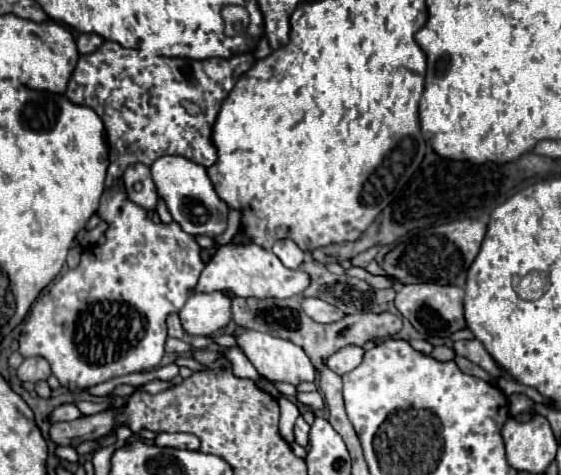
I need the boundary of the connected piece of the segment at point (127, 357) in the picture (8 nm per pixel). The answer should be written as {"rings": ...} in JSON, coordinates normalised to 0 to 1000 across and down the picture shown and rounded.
{"rings":[[[216,385],[212,398],[191,402],[180,415],[180,436],[173,448],[194,469],[187,512],[152,524],[144,554],[80,608],[80,621],[59,638],[34,709],[34,743],[41,752],[80,752],[94,789],[112,815],[123,819],[162,819],[201,794],[280,773],[294,743],[298,659],[316,659],[330,642],[355,587],[355,575],[365,562],[355,541],[358,524],[348,499],[333,495],[312,465],[294,474],[262,461],[262,448],[226,419]]]}

